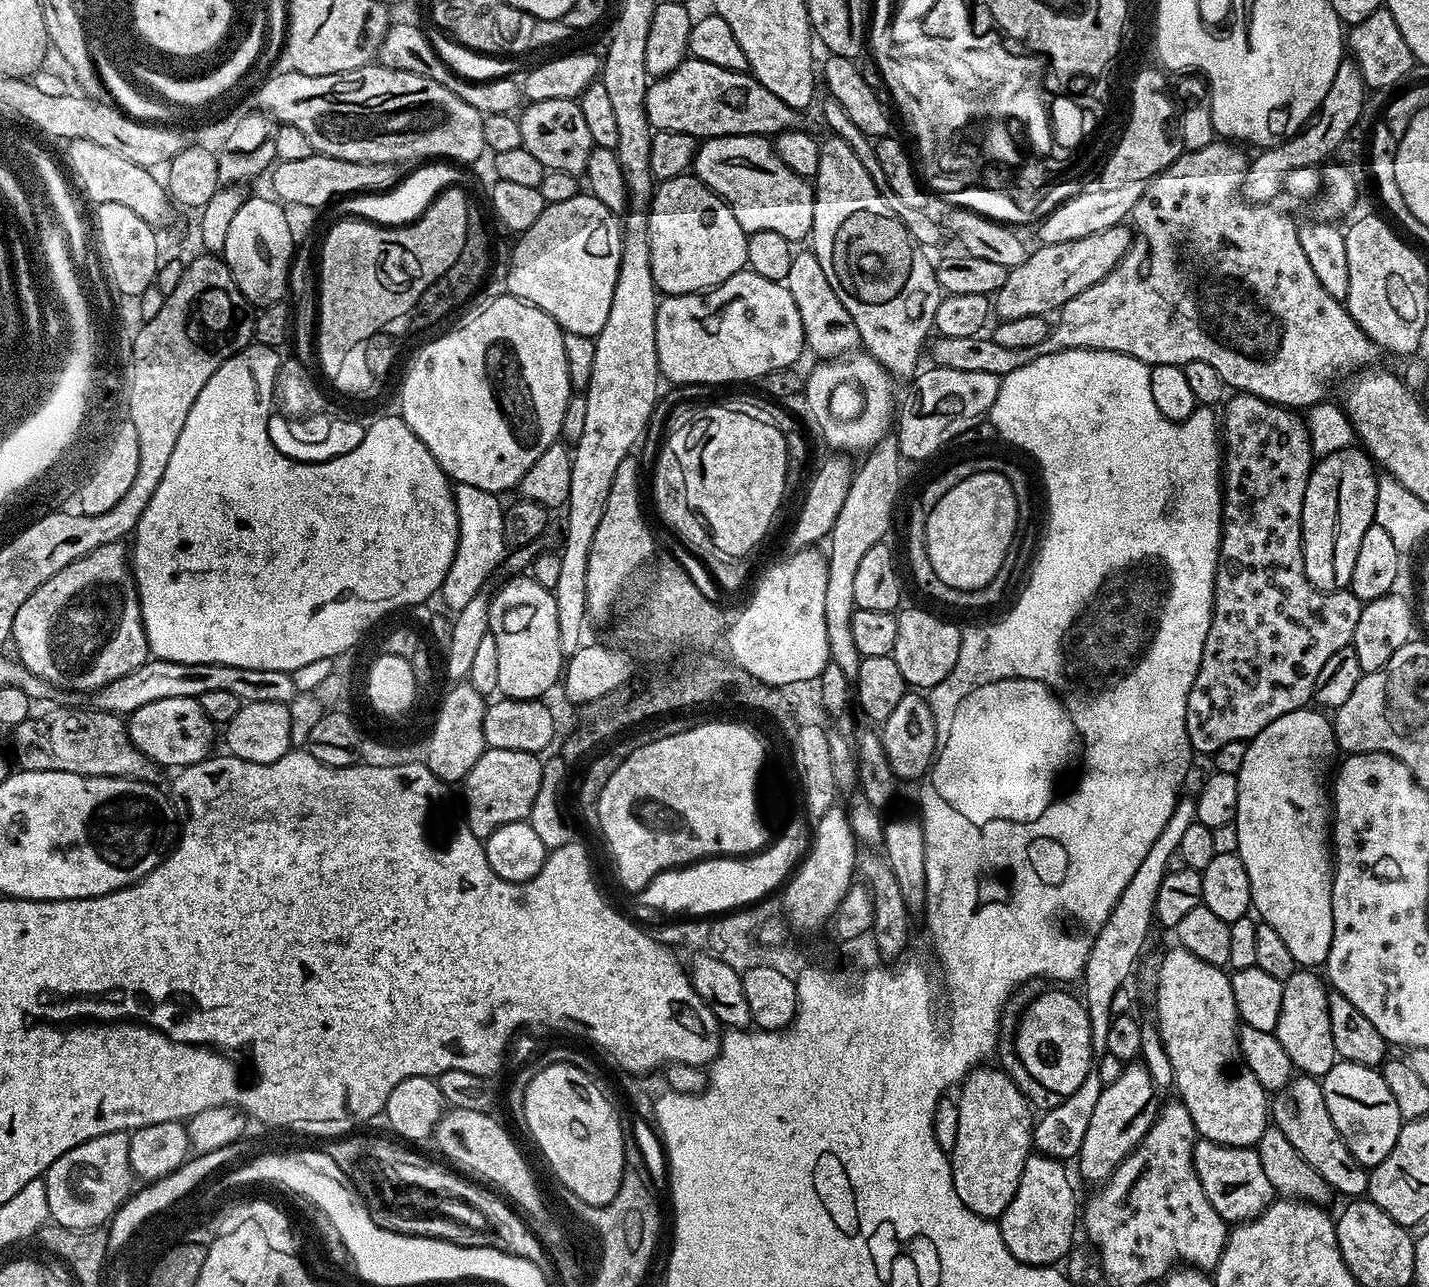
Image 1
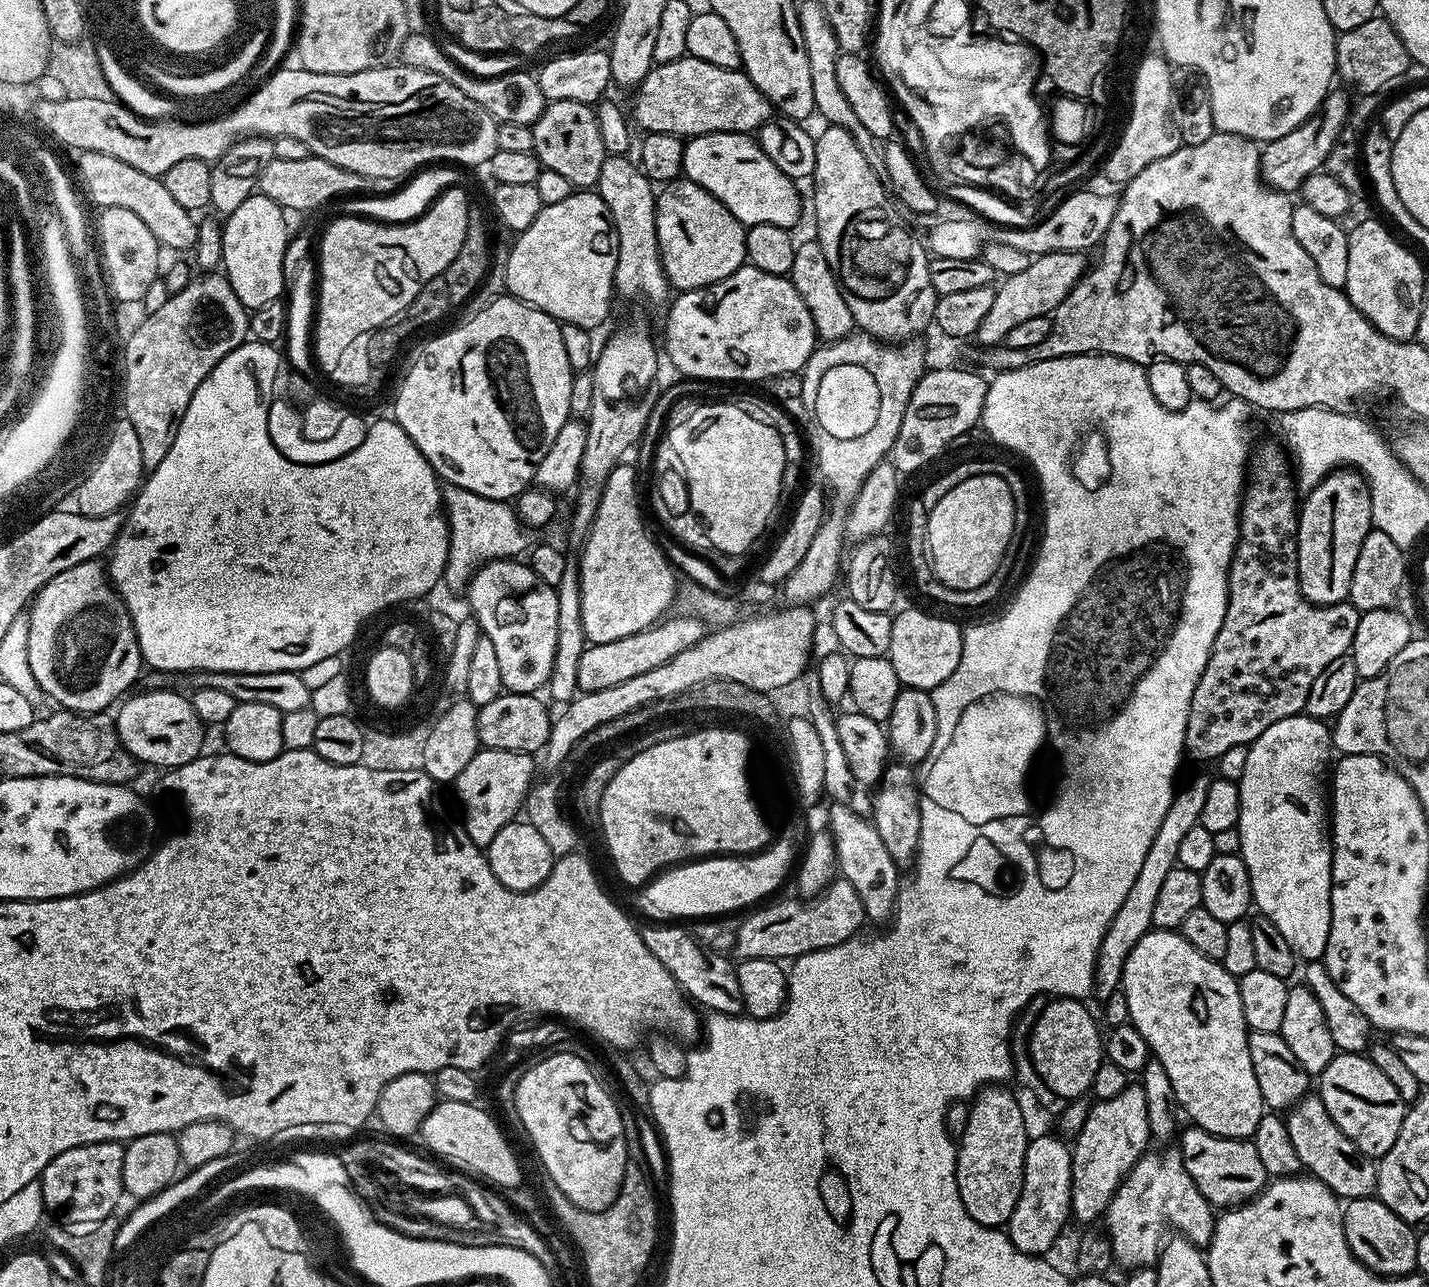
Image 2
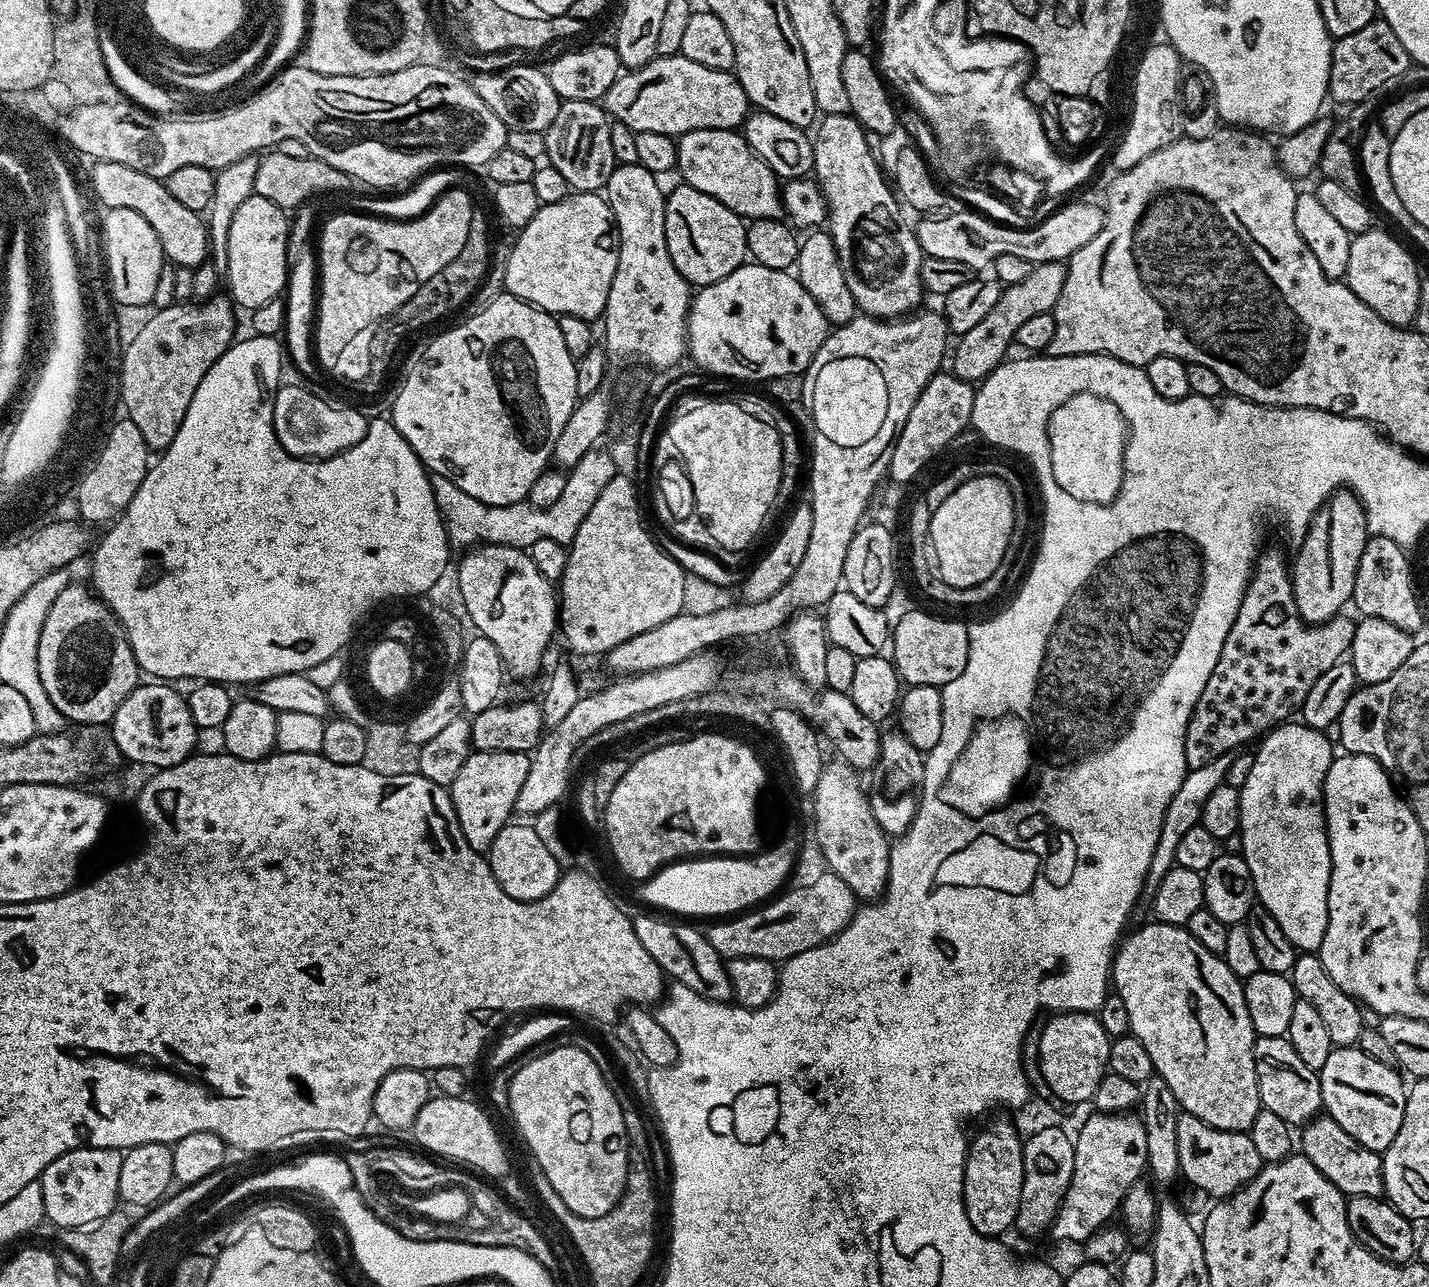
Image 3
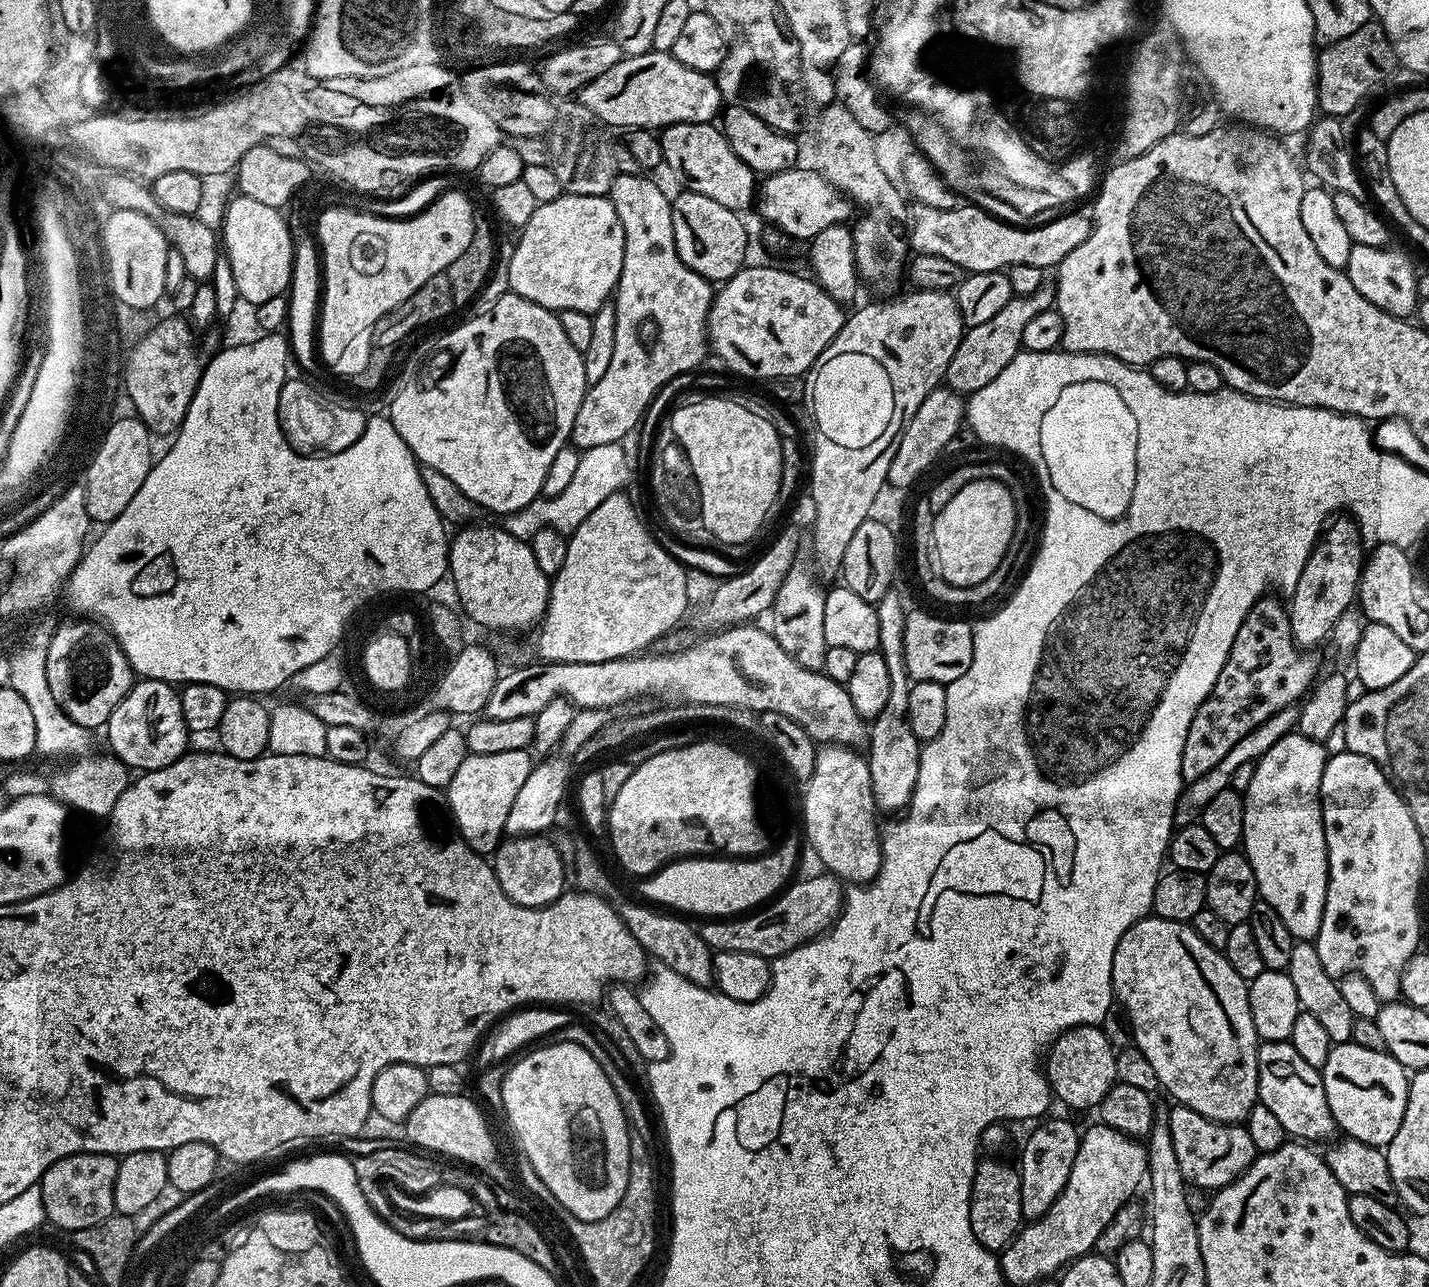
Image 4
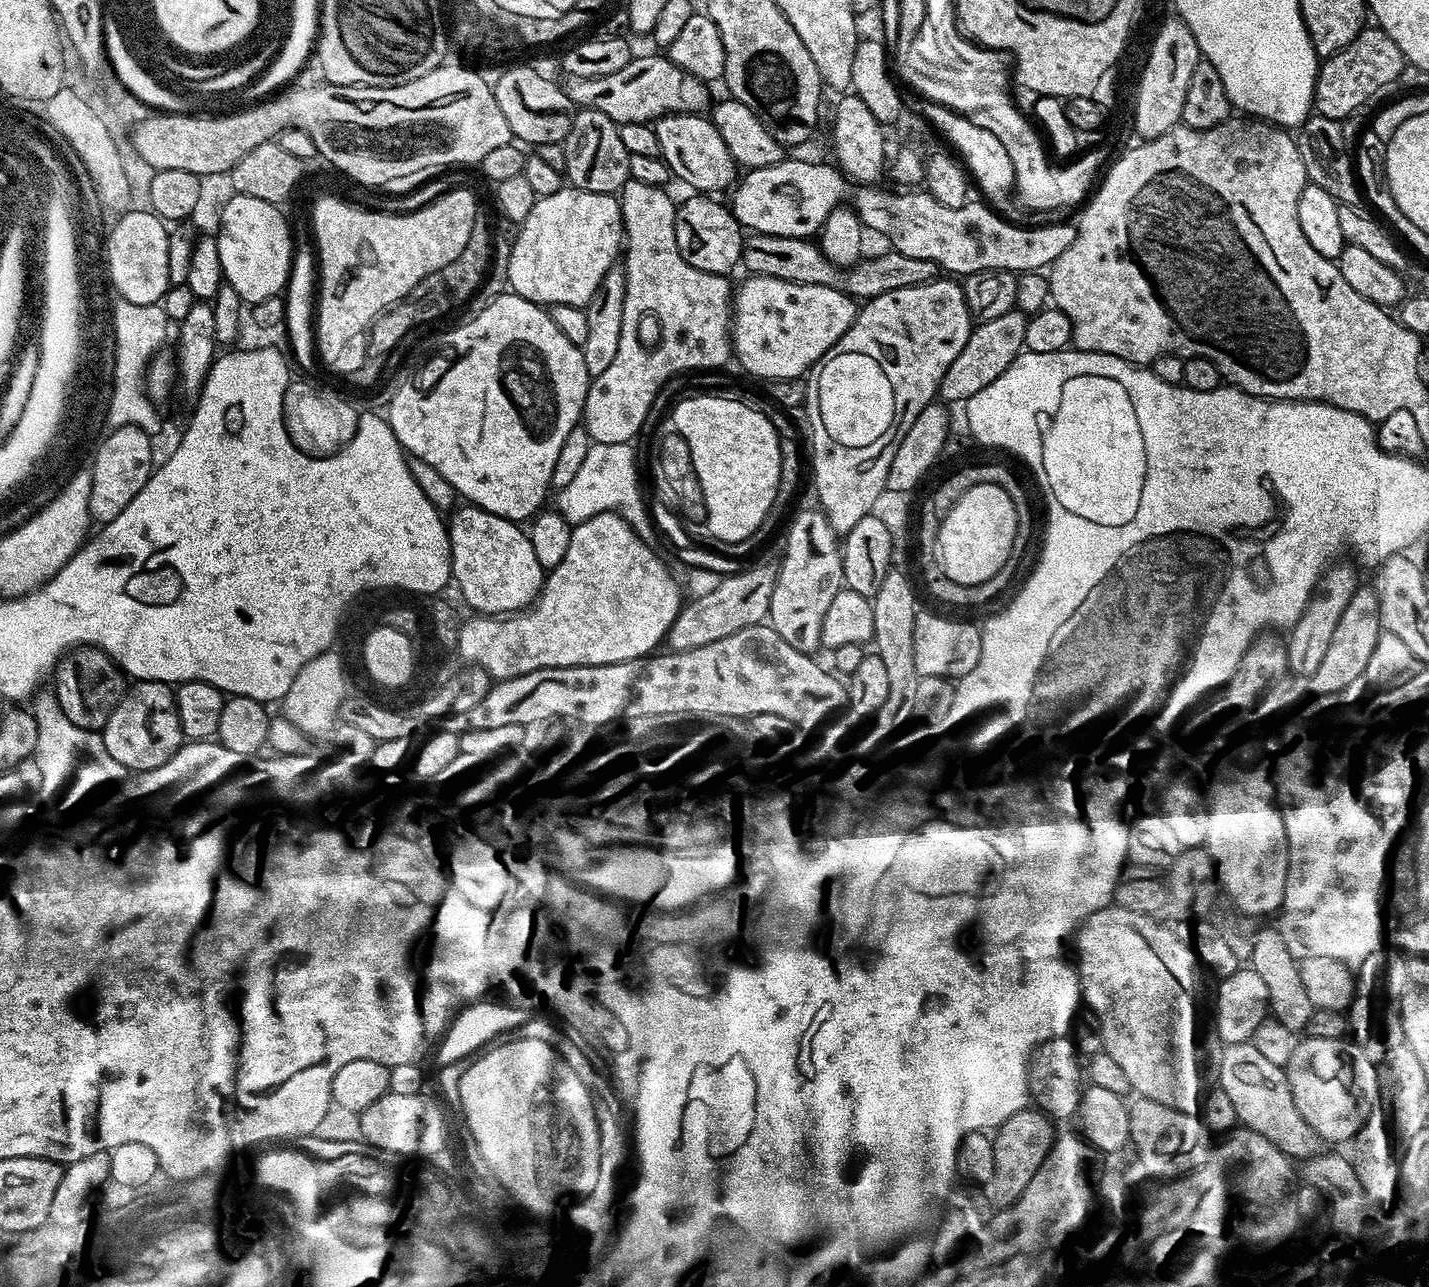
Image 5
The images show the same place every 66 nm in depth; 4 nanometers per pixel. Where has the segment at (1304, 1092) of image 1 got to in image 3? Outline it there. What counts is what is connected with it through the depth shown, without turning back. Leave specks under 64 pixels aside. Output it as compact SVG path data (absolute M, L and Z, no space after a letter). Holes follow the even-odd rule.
M1327 1114L1309 1121L1303 1127L1301 1153L1345 1196L1381 1197L1384 1190L1383 1157L1369 1148L1362 1147L1350 1138L1345 1130Z

